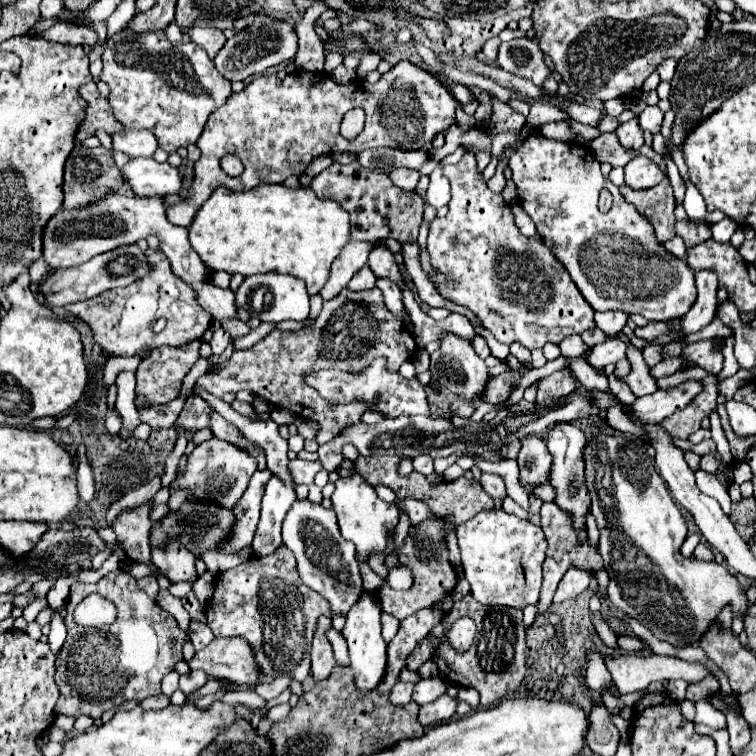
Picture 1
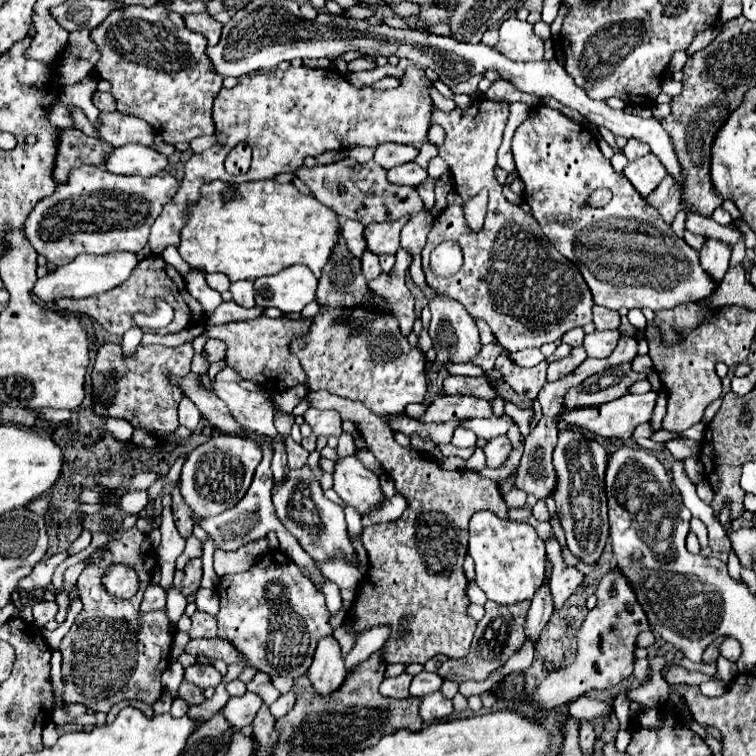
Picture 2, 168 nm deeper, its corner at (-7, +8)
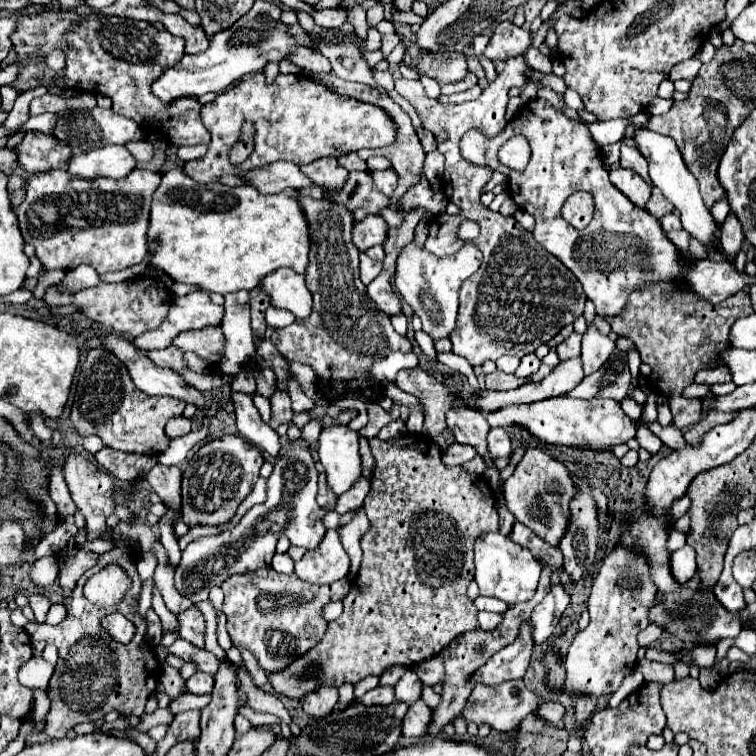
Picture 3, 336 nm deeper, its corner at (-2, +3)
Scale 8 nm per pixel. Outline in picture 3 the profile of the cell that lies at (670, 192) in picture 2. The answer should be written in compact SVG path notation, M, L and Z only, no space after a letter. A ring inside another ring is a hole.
M654 187L654 189L652 189L652 197L650 197L648 203L646 203L646 209L648 209L656 219L660 219L662 215L670 213L670 211L674 209L674 205L662 195L662 191L660 191L658 187Z

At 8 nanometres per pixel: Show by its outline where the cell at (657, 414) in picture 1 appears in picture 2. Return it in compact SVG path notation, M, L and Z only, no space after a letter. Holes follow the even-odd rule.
M647 392L647 394L625 394L613 402L607 402L607 404L601 404L601 406L589 406L589 408L579 408L579 410L573 410L573 412L567 412L563 414L561 418L565 422L569 422L571 426L577 426L577 428L587 428L595 434L601 434L605 438L617 438L617 440L623 440L627 442L633 434L633 430L643 424L643 422L649 422L651 416L653 416L653 408L657 404L657 392Z

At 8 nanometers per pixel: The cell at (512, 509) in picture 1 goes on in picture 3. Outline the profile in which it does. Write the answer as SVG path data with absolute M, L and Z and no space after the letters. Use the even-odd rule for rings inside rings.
M546 567L546 569L542 571L542 577L540 577L534 597L532 597L530 601L515 604L512 606L512 609L508 609L508 611L502 615L504 621L500 623L500 627L498 627L496 631L492 631L492 633L486 633L486 631L480 631L480 629L470 631L470 633L466 633L464 637L454 639L454 641L452 641L442 653L438 653L436 657L432 657L432 659L422 661L422 663L416 665L414 671L418 673L418 677L420 677L420 681L422 681L424 685L436 685L436 683L440 683L440 681L444 683L442 701L440 701L438 707L432 709L432 721L430 721L430 727L428 727L428 731L426 731L428 735L438 735L448 723L454 721L454 717L456 717L456 715L462 711L462 707L466 705L466 699L468 699L470 693L472 693L470 685L466 685L466 677L470 677L470 673L474 673L474 669L478 669L478 665L486 663L496 651L500 651L500 649L504 649L506 645L514 643L514 639L516 639L518 633L520 633L522 621L528 621L528 619L530 619L532 609L534 609L534 607L546 597L546 593L550 591L550 575L552 575L552 571Z

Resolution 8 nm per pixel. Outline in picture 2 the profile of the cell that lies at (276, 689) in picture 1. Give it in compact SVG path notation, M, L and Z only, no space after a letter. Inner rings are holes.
M245 692L241 698L231 696L229 702L223 708L223 714L231 722L231 726L235 726L237 730L241 730L243 726L247 726L247 724L253 722L253 718L255 718L257 710L261 708L261 704L263 704L263 700L261 700L259 694Z

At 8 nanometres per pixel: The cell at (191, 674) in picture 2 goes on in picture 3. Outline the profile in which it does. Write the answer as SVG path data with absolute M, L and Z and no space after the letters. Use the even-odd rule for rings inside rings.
M194 673L188 681L186 681L186 689L194 695L204 695L210 693L210 689L214 687L214 677L206 675L206 673Z

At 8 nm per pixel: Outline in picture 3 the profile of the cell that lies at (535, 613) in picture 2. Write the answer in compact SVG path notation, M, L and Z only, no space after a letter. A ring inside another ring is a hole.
M522 625L522 635L518 635L518 641L514 645L508 645L506 649L494 653L472 677L472 685L500 685L504 681L522 679L530 657L534 651L534 643L530 643L530 625Z

